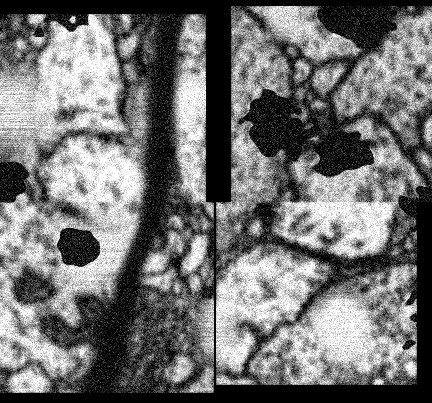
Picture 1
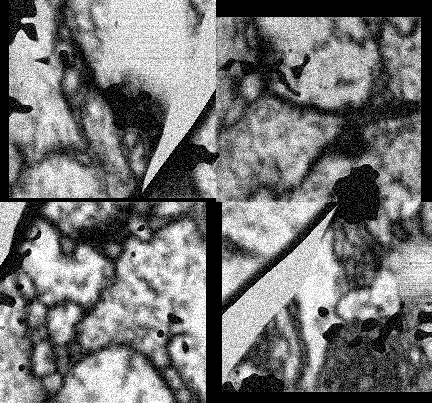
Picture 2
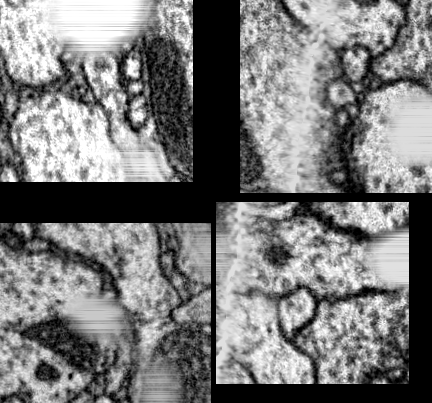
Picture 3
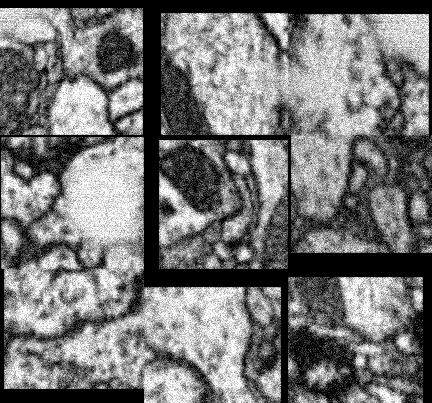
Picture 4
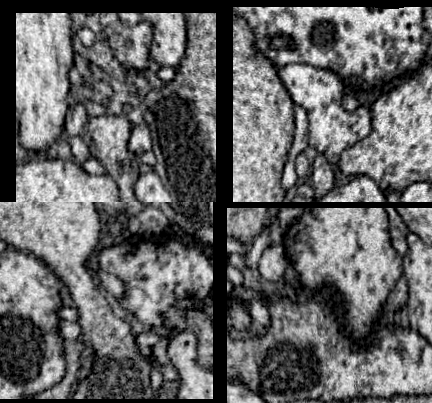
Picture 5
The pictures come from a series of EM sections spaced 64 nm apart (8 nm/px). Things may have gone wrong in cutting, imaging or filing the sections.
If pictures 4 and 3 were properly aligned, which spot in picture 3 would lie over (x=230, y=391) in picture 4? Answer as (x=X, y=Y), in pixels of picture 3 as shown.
(x=140, y=277)

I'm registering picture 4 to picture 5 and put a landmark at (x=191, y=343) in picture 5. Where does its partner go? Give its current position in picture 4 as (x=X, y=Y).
(x=64, y=38)

